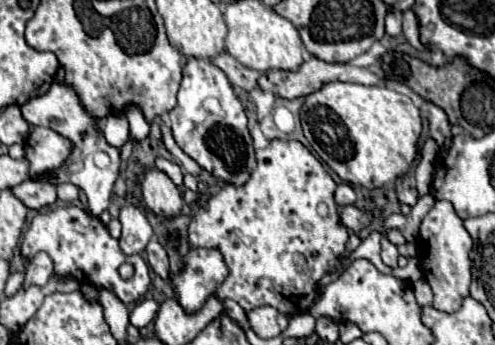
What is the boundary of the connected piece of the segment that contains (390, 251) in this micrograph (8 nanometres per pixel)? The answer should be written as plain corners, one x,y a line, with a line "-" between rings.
382,237
382,261
388,265
388,267
398,267
398,257
400,257
400,253
398,253
398,249
396,249
396,245
392,245
390,241
388,241
388,237

